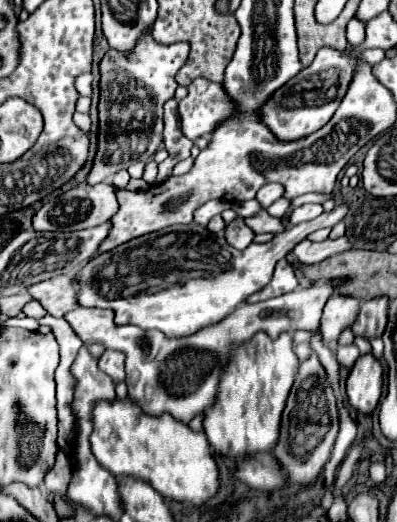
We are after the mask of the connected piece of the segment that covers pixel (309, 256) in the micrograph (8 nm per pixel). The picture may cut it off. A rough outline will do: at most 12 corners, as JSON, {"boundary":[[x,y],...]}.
{"boundary":[[347,237],[293,247],[295,257],[315,265],[331,255],[351,249]]}

